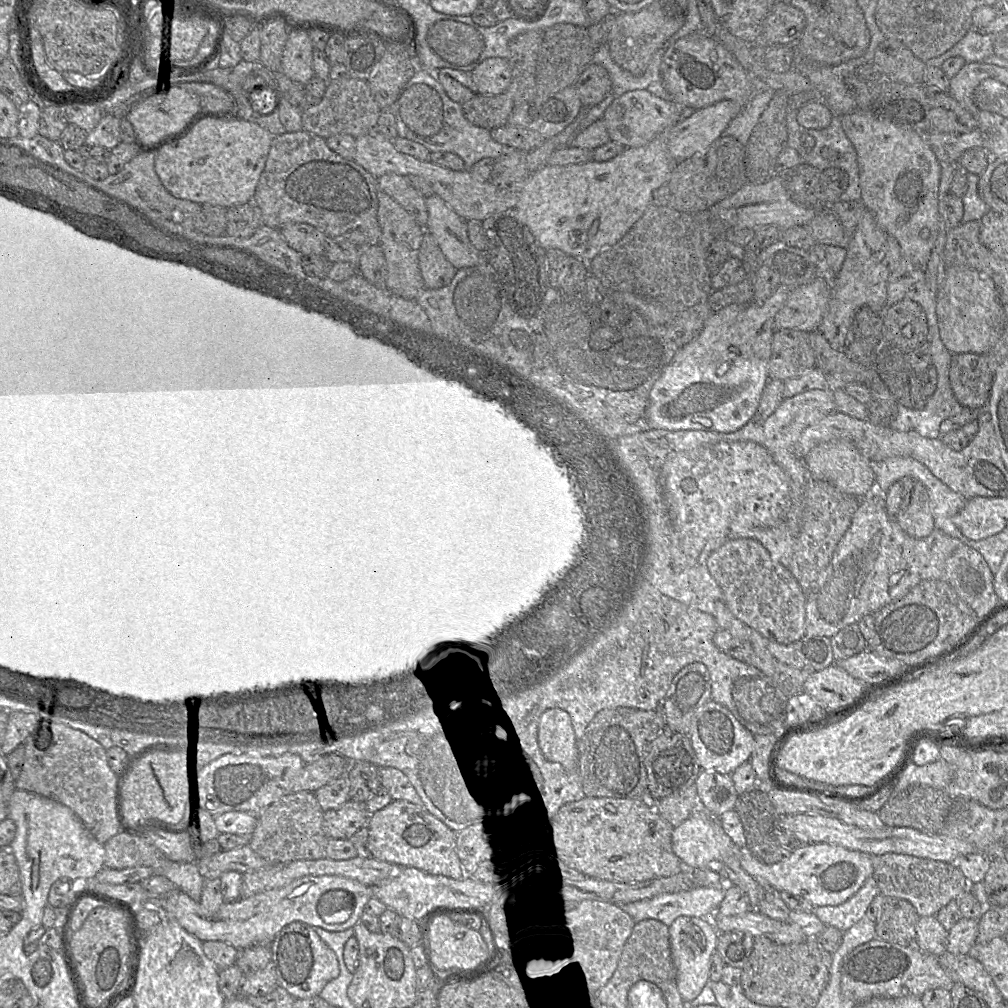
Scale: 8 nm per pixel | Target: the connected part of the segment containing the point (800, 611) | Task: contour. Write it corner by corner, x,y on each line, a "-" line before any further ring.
752,538
729,540
710,554
707,567
737,619
781,644
793,643
805,635
807,595
790,569
774,561
760,542

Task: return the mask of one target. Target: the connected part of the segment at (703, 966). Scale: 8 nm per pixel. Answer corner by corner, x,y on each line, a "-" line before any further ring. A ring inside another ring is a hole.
679,916
669,928
670,947
678,991
685,1003
694,1000
709,981
709,962
716,950
718,931
711,919

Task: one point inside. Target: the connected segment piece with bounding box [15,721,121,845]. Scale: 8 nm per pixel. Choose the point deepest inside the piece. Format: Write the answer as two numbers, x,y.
60,763

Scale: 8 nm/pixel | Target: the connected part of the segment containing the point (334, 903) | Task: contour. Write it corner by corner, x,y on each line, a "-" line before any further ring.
306,876
280,888
223,903
217,912
205,910
183,892
170,896
163,910
201,942
221,941
237,950
244,950
259,945
270,946
275,936
293,922
329,932
352,928
360,923
366,903
373,898
371,887
342,876

